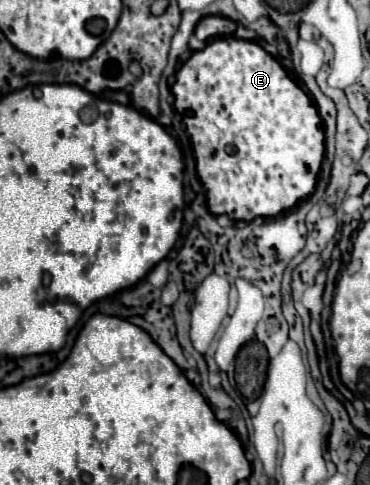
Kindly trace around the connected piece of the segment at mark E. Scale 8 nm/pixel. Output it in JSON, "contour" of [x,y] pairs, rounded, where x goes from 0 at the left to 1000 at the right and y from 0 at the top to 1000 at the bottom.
{"contour":[[[605,76],[605,80],[568,85],[546,105],[530,105],[486,138],[486,146],[476,151],[476,171],[465,179],[465,192],[476,200],[470,225],[492,237],[492,249],[519,282],[519,303],[524,303],[524,320],[530,320],[530,353],[562,394],[562,431],[578,443],[616,443],[622,452],[638,452],[638,456],[681,456],[686,447],[735,447],[735,443],[751,443],[757,435],[795,427],[811,410],[827,410],[849,394],[865,336],[876,324],[876,254],[870,254],[849,212],[832,204],[832,196],[778,159],[768,138],[730,109],[719,109],[703,93],[692,93],[681,85],[638,80],[638,76]]]}

